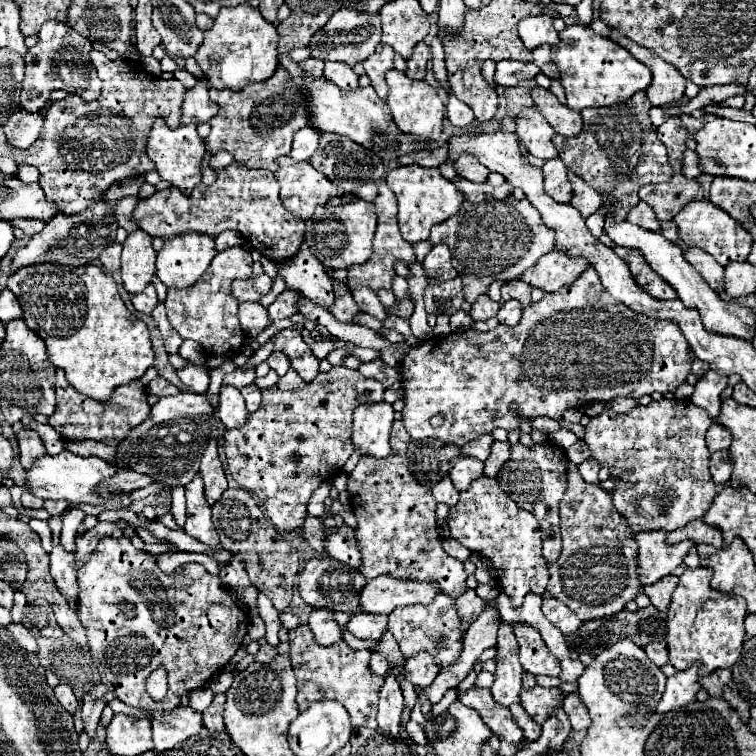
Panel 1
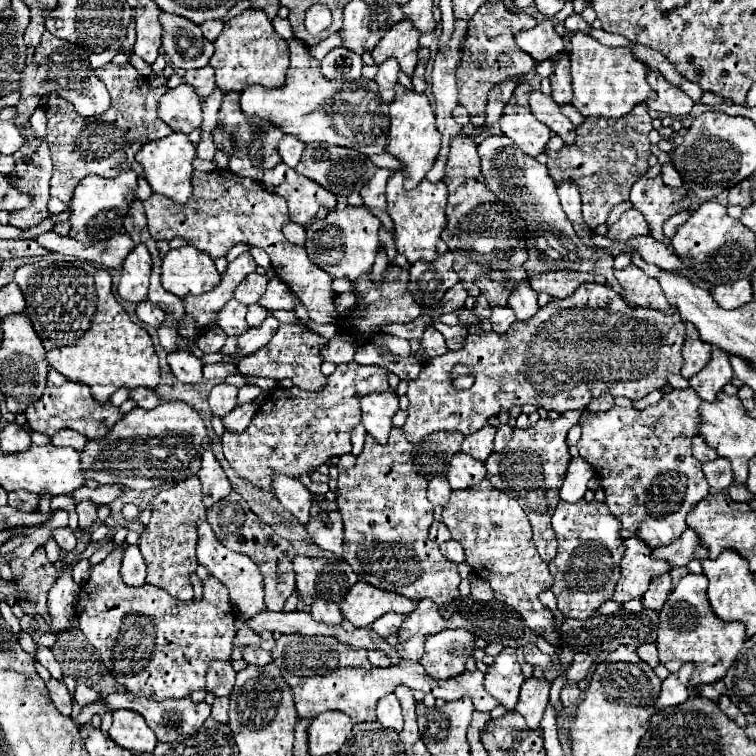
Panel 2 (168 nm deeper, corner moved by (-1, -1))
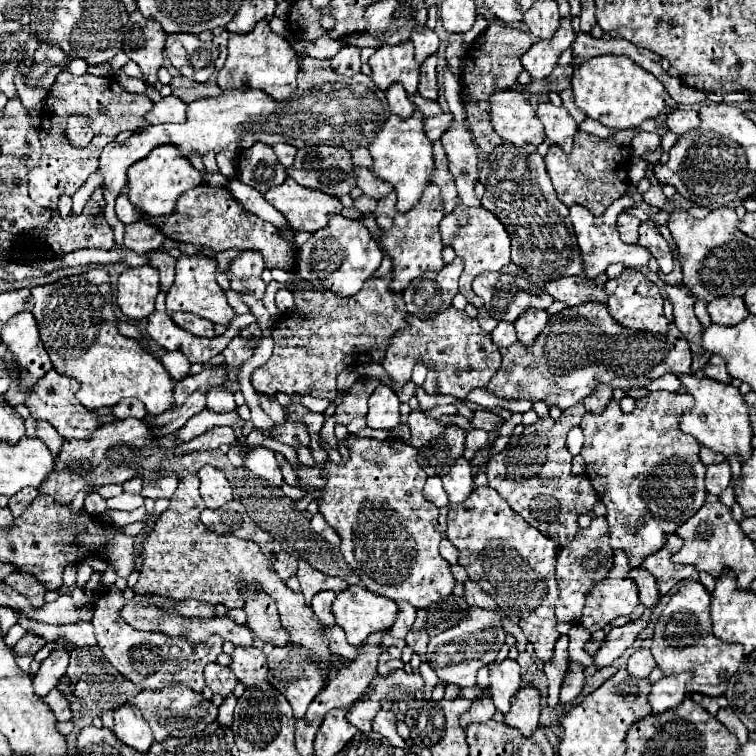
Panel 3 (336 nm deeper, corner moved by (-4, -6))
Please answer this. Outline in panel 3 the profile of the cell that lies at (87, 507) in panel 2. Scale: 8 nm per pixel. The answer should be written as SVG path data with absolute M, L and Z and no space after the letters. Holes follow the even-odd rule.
M89 493L89 495L85 497L85 511L87 511L87 513L91 513L91 515L101 515L105 509L107 509L105 499L103 499L99 493Z

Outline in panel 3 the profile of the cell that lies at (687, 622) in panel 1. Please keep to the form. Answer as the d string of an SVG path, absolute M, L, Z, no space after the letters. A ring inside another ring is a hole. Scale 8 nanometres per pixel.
M687 581L681 585L681 589L669 599L667 607L655 623L651 655L665 675L693 671L695 677L687 683L691 693L721 697L727 691L727 681L735 675L739 663L743 661L743 647L723 643L711 635L710 609L711 595L701 583Z

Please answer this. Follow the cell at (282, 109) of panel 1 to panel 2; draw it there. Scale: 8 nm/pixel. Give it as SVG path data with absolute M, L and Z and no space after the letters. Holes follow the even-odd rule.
M238 92L224 94L222 106L218 110L218 124L212 132L212 138L214 138L216 148L230 156L230 170L234 174L260 180L264 170L276 166L282 160L280 154L278 154L278 142L280 142L280 138L284 138L284 132L268 120L260 120L260 122L256 120L252 124L248 120L248 116L242 112L242 108L238 104L240 102L238 98L240 98Z

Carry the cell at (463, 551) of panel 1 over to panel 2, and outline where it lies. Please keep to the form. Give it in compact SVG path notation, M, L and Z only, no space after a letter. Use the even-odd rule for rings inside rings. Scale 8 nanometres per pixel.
M448 540L448 542L444 542L444 544L440 546L440 550L442 550L442 554L444 554L448 560L452 560L452 562L456 562L456 564L464 562L464 548L462 548L458 542Z

